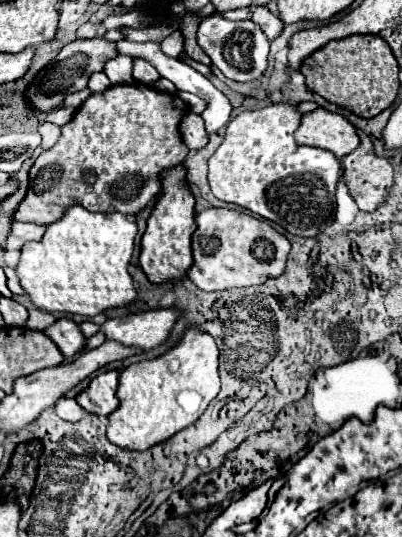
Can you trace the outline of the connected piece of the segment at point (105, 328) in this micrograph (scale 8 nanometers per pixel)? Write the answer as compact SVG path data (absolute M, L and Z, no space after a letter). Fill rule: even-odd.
M151 309L127 317L107 319L99 331L105 335L105 341L117 341L125 347L151 349L169 337L175 319L177 311L173 309Z

